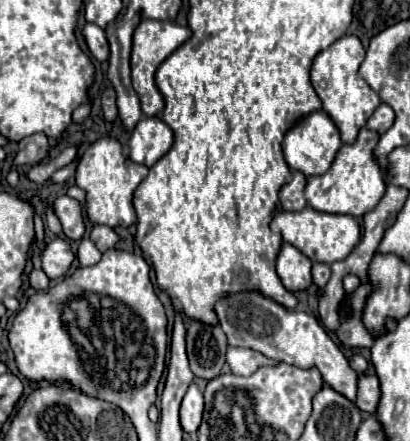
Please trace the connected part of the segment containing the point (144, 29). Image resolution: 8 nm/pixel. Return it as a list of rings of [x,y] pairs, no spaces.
[[[145,19],[135,29],[135,33],[133,33],[133,51],[131,51],[131,77],[133,77],[133,89],[135,89],[135,93],[139,95],[139,101],[141,101],[143,115],[155,117],[163,111],[165,101],[163,101],[163,95],[159,93],[159,89],[155,87],[155,71],[189,37],[191,37],[191,29],[183,27],[175,21]]]

